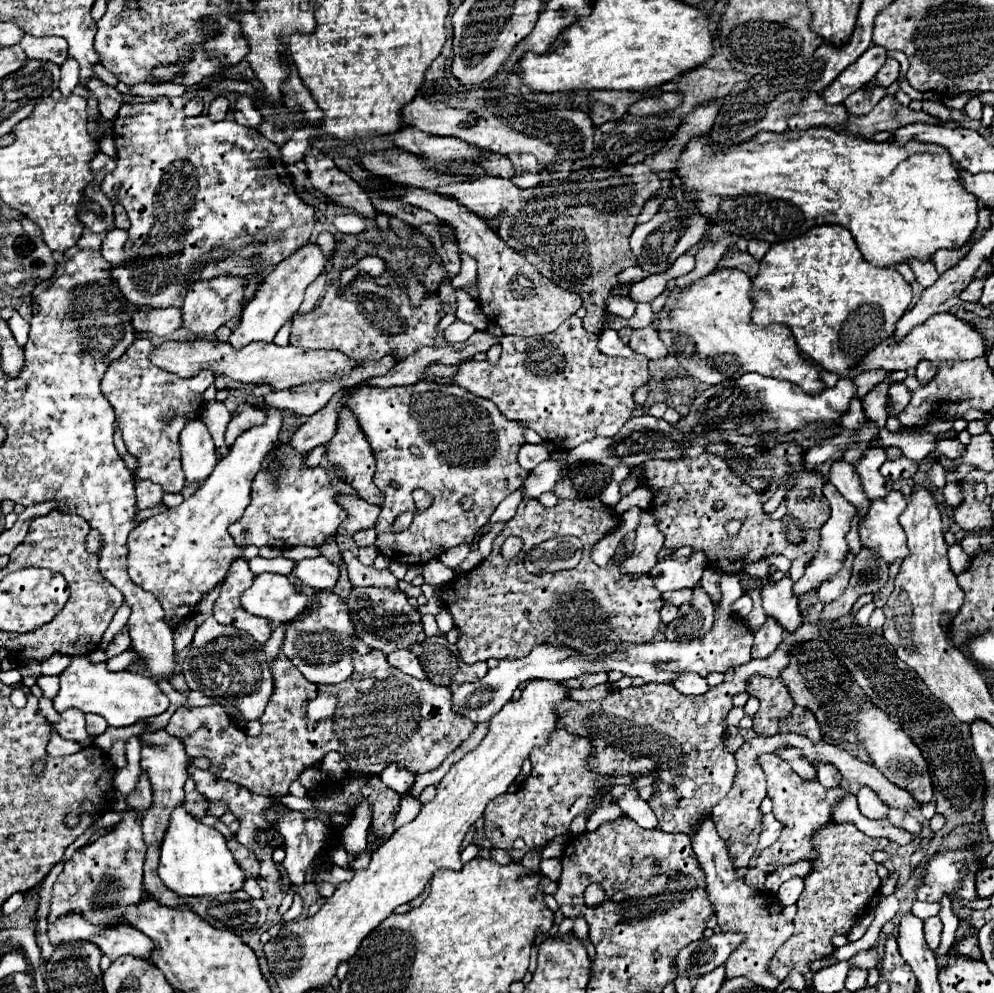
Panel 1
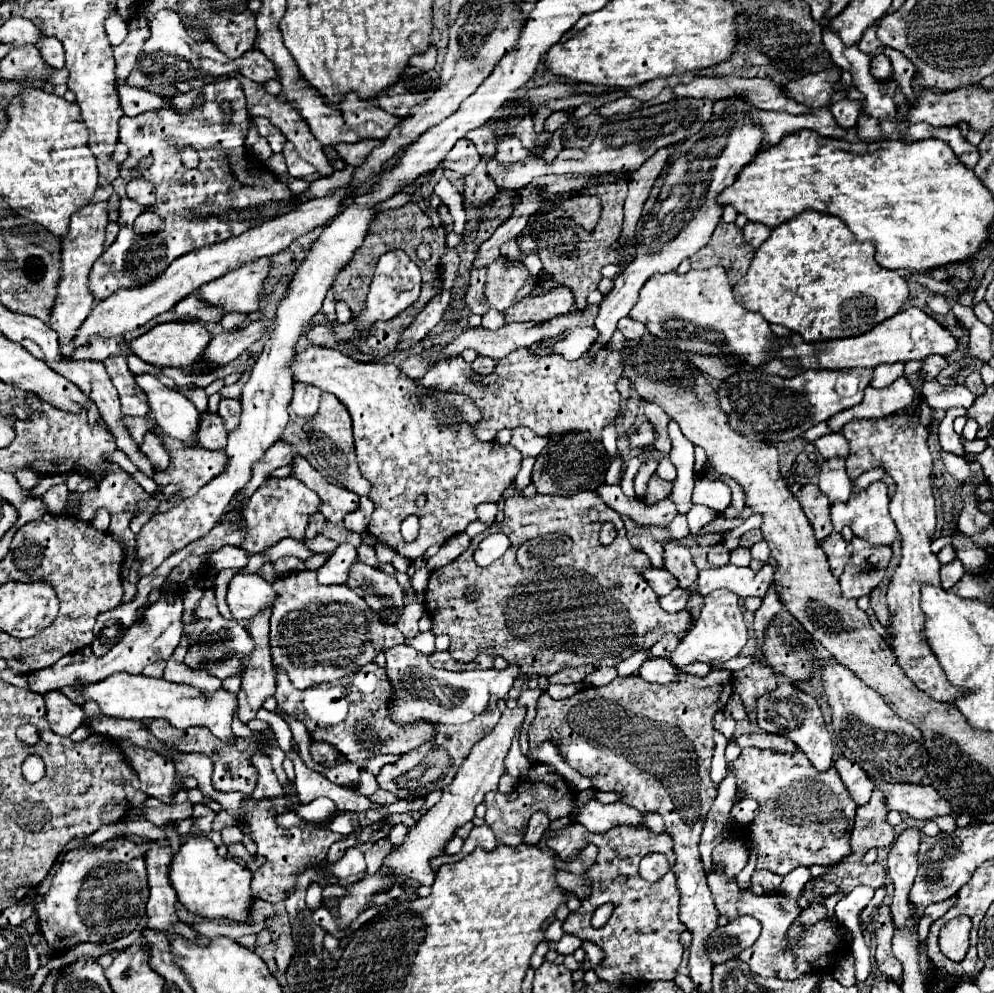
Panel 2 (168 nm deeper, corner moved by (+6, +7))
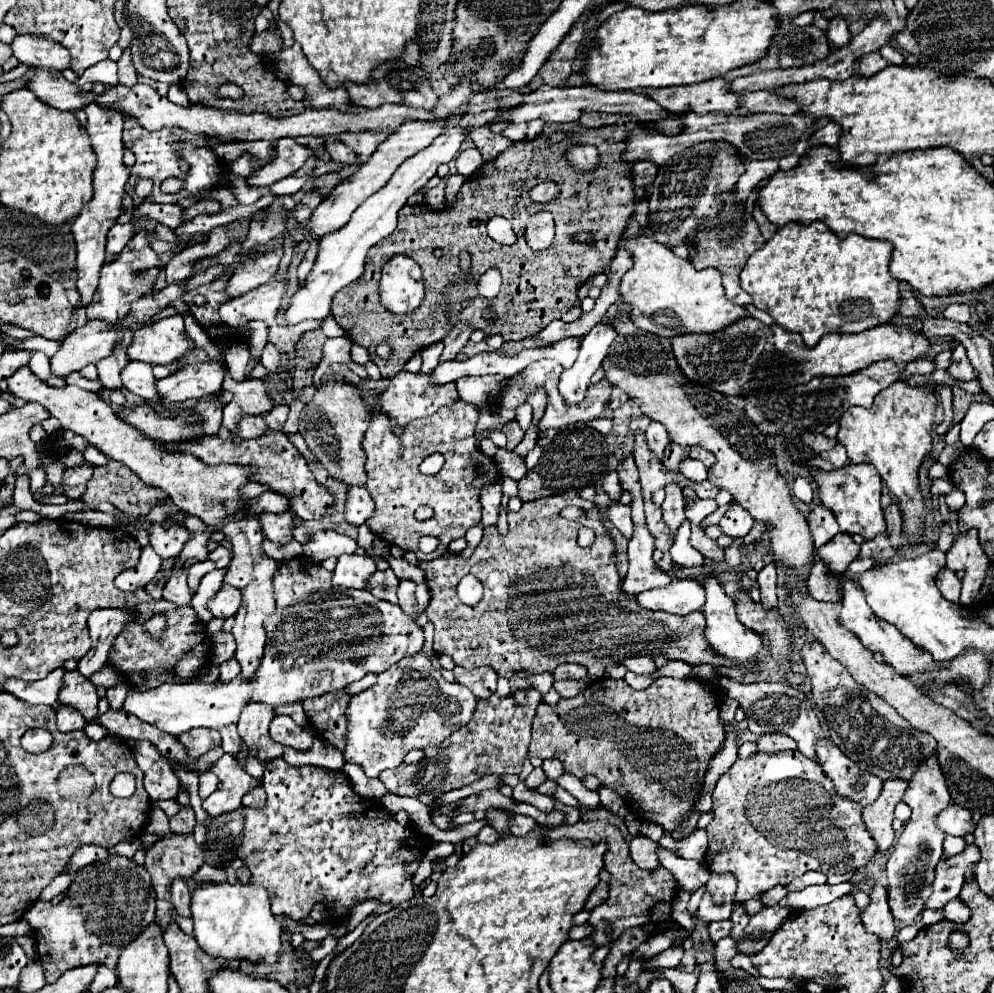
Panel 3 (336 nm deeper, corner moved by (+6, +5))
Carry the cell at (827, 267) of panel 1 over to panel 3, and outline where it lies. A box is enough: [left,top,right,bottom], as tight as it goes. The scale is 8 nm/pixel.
[740,222,900,348]

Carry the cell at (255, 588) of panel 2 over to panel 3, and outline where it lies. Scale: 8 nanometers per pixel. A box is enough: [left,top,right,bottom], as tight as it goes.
[208,586,242,618]

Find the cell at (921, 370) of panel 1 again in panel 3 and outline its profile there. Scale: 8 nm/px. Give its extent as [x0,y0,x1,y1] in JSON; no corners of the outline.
[948,344,976,380]

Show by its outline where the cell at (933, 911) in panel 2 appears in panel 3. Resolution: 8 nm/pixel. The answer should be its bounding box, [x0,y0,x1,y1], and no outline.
[942,898,970,922]

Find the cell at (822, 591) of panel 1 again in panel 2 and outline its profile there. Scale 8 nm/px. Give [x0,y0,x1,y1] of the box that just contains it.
[822,534,852,576]

